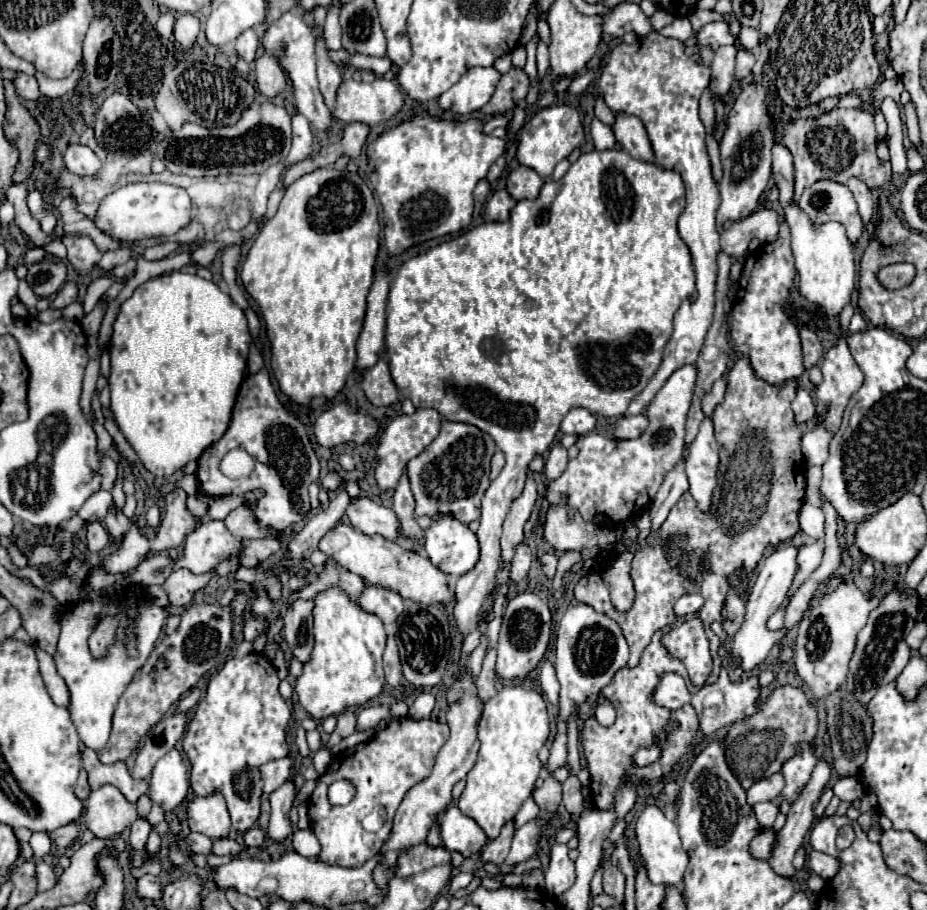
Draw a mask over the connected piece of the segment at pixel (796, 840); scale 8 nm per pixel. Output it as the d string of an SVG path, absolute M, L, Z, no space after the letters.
M819 758L813 772L811 772L811 780L805 784L799 798L791 804L791 810L787 814L787 824L777 834L775 850L769 860L771 868L775 868L775 872L779 872L779 876L795 878L795 868L791 864L793 854L803 844L807 832L811 830L813 804L821 798L827 782L829 782L829 770L831 768L825 762L825 758Z

